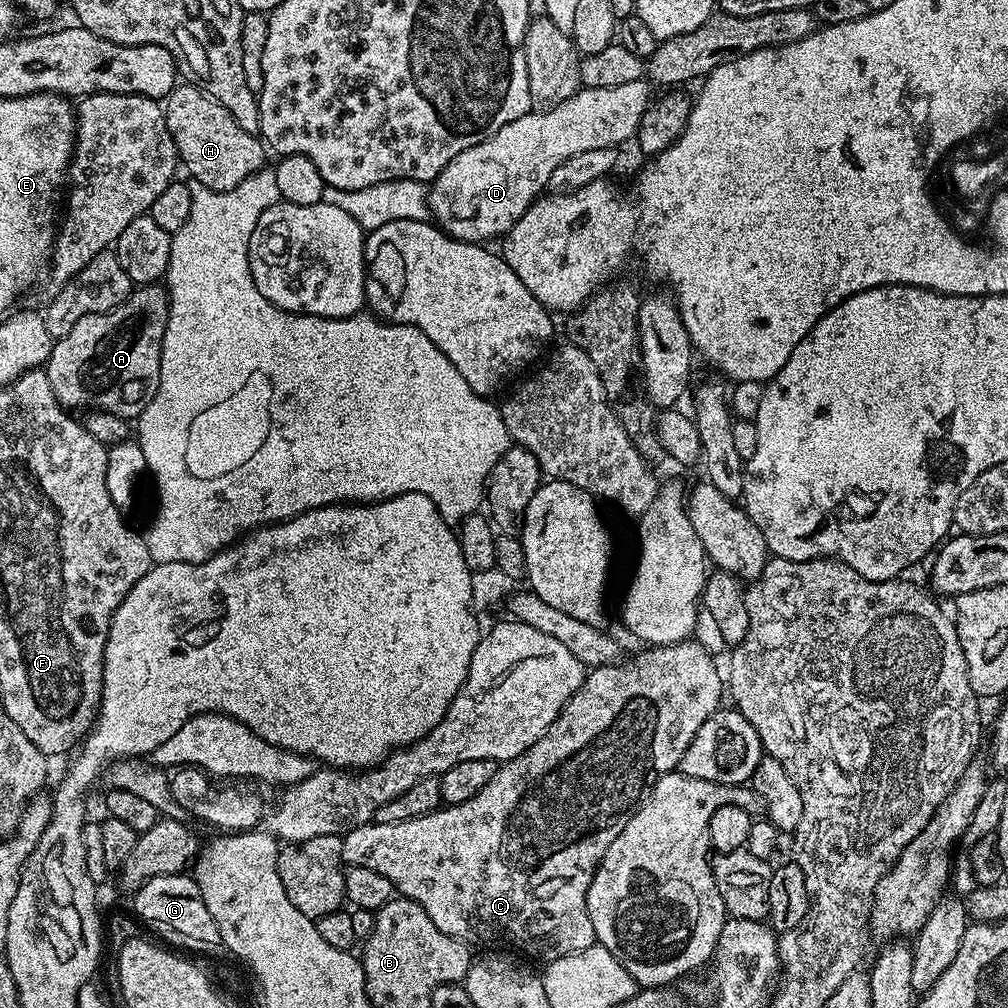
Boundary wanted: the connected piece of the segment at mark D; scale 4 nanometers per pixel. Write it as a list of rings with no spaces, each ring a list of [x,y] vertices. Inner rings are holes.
[[[641,79],[629,82],[624,86],[614,86],[613,89],[598,89],[581,87],[570,98],[566,98],[566,102],[556,104],[547,110],[529,110],[522,118],[514,118],[514,122],[506,122],[506,126],[502,126],[502,130],[498,130],[490,138],[486,138],[482,142],[478,142],[478,146],[470,146],[470,150],[462,150],[462,154],[458,154],[458,158],[454,158],[446,165],[440,173],[436,175],[436,179],[431,181],[430,191],[428,194],[428,207],[430,216],[439,227],[443,228],[448,235],[453,236],[456,240],[467,240],[469,242],[492,242],[497,238],[503,237],[518,222],[518,218],[522,218],[522,214],[526,214],[526,210],[537,198],[548,188],[550,178],[554,174],[554,170],[558,170],[558,166],[562,166],[562,162],[566,162],[566,158],[574,158],[574,154],[582,154],[586,150],[598,150],[599,148],[615,148],[624,146],[624,143],[631,141],[636,135],[638,126],[642,122],[642,114],[646,114],[648,105],[653,99],[654,92],[650,87],[647,79]]]

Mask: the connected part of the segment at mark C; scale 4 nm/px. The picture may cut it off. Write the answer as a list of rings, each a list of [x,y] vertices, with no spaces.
[[[695,639],[679,640],[676,644],[663,646],[648,646],[643,650],[645,652],[637,658],[636,664],[617,662],[591,669],[585,675],[582,686],[570,698],[570,702],[566,702],[558,718],[554,718],[550,730],[546,730],[546,734],[542,734],[542,738],[538,738],[538,742],[534,742],[534,746],[530,746],[522,754],[512,760],[503,761],[497,767],[494,778],[490,778],[490,782],[486,782],[486,786],[482,786],[482,790],[478,790],[474,798],[461,804],[441,806],[422,818],[410,818],[406,822],[373,822],[345,832],[342,837],[342,858],[345,865],[357,864],[366,866],[366,870],[378,870],[378,874],[386,874],[393,889],[408,900],[418,902],[418,906],[422,906],[422,910],[430,914],[430,922],[434,922],[434,926],[438,926],[442,934],[450,934],[450,938],[463,940],[469,946],[505,944],[508,948],[517,948],[536,960],[547,962],[562,958],[566,954],[581,952],[595,944],[594,922],[590,922],[586,898],[597,866],[602,862],[606,850],[610,850],[614,838],[622,834],[626,822],[634,818],[636,811],[652,795],[652,787],[667,772],[679,769],[680,759],[686,748],[690,746],[699,727],[721,707],[720,695],[725,695],[726,692],[721,669],[719,672],[712,661],[715,660],[713,653],[706,651]]]

